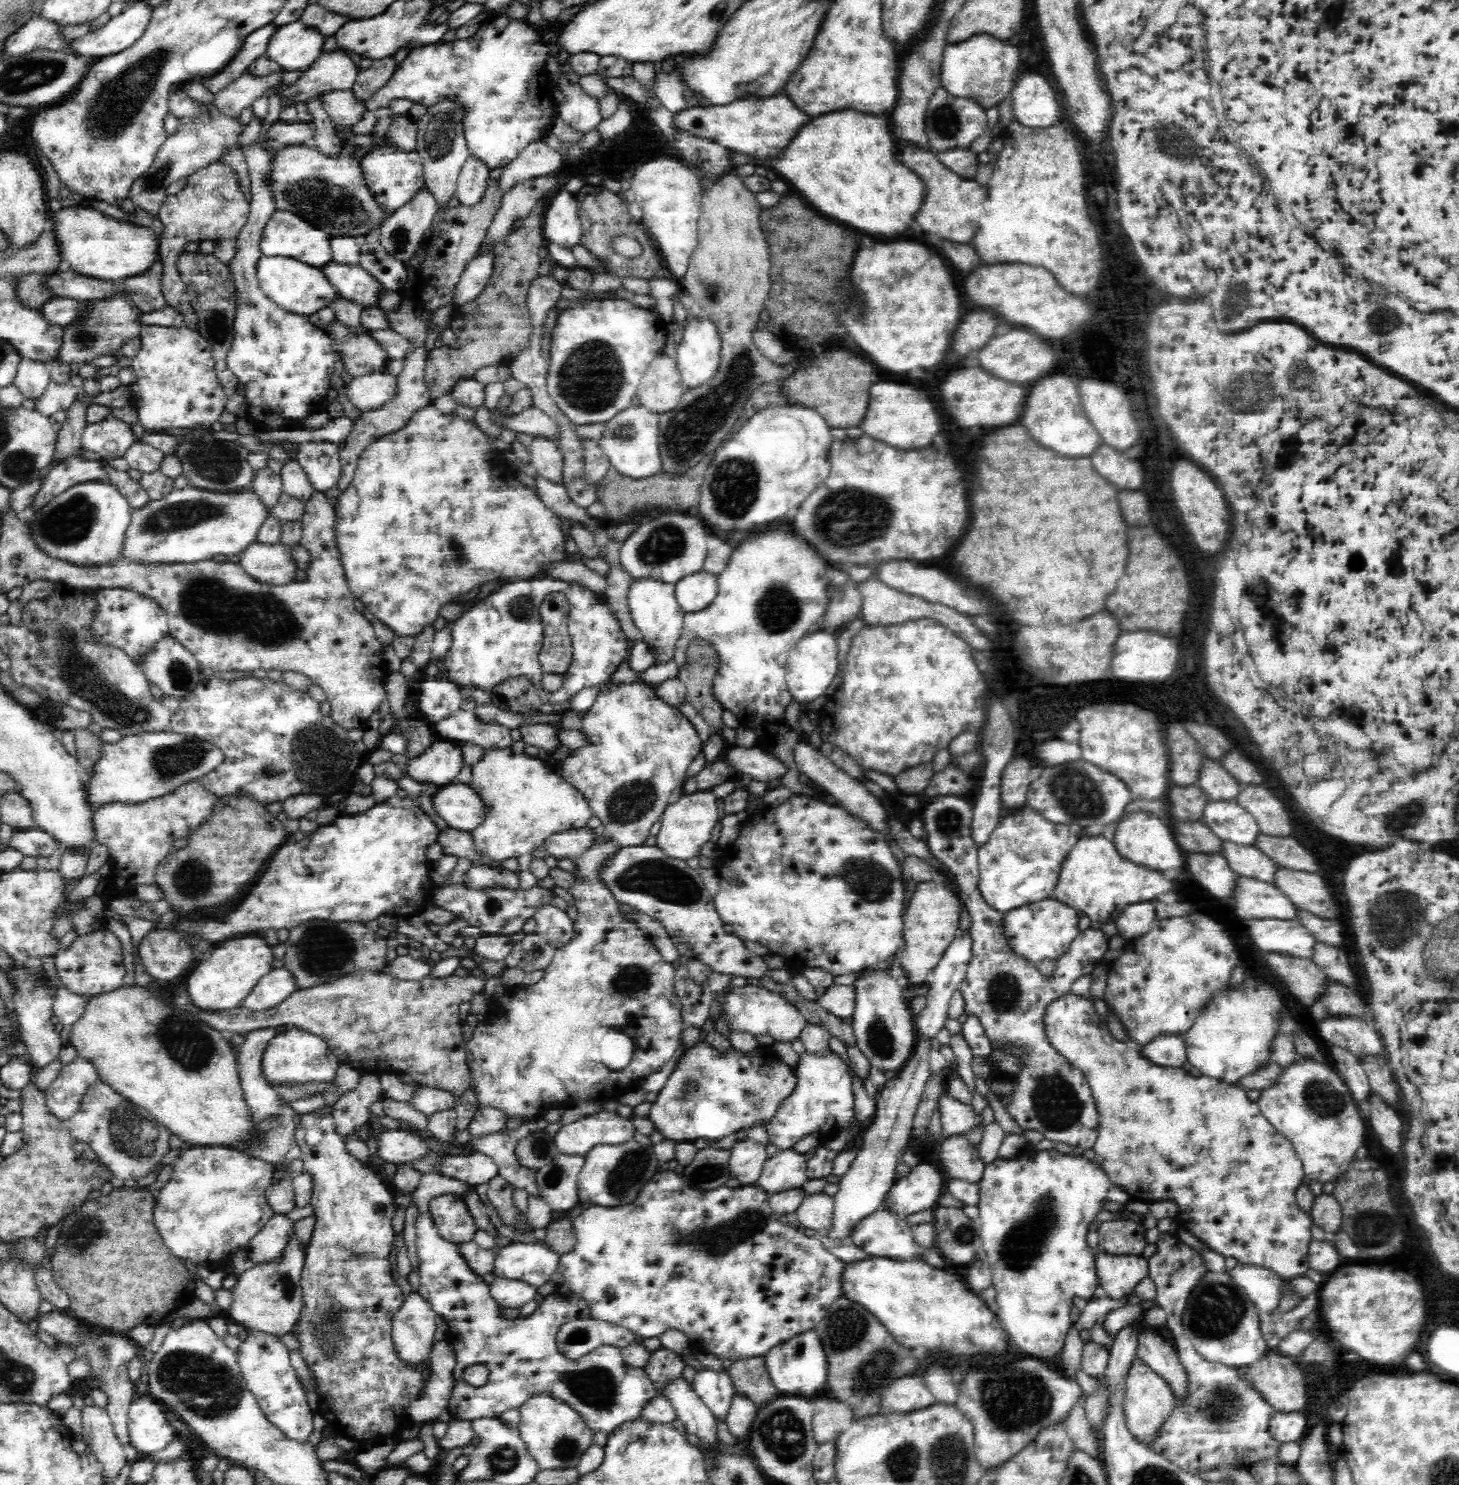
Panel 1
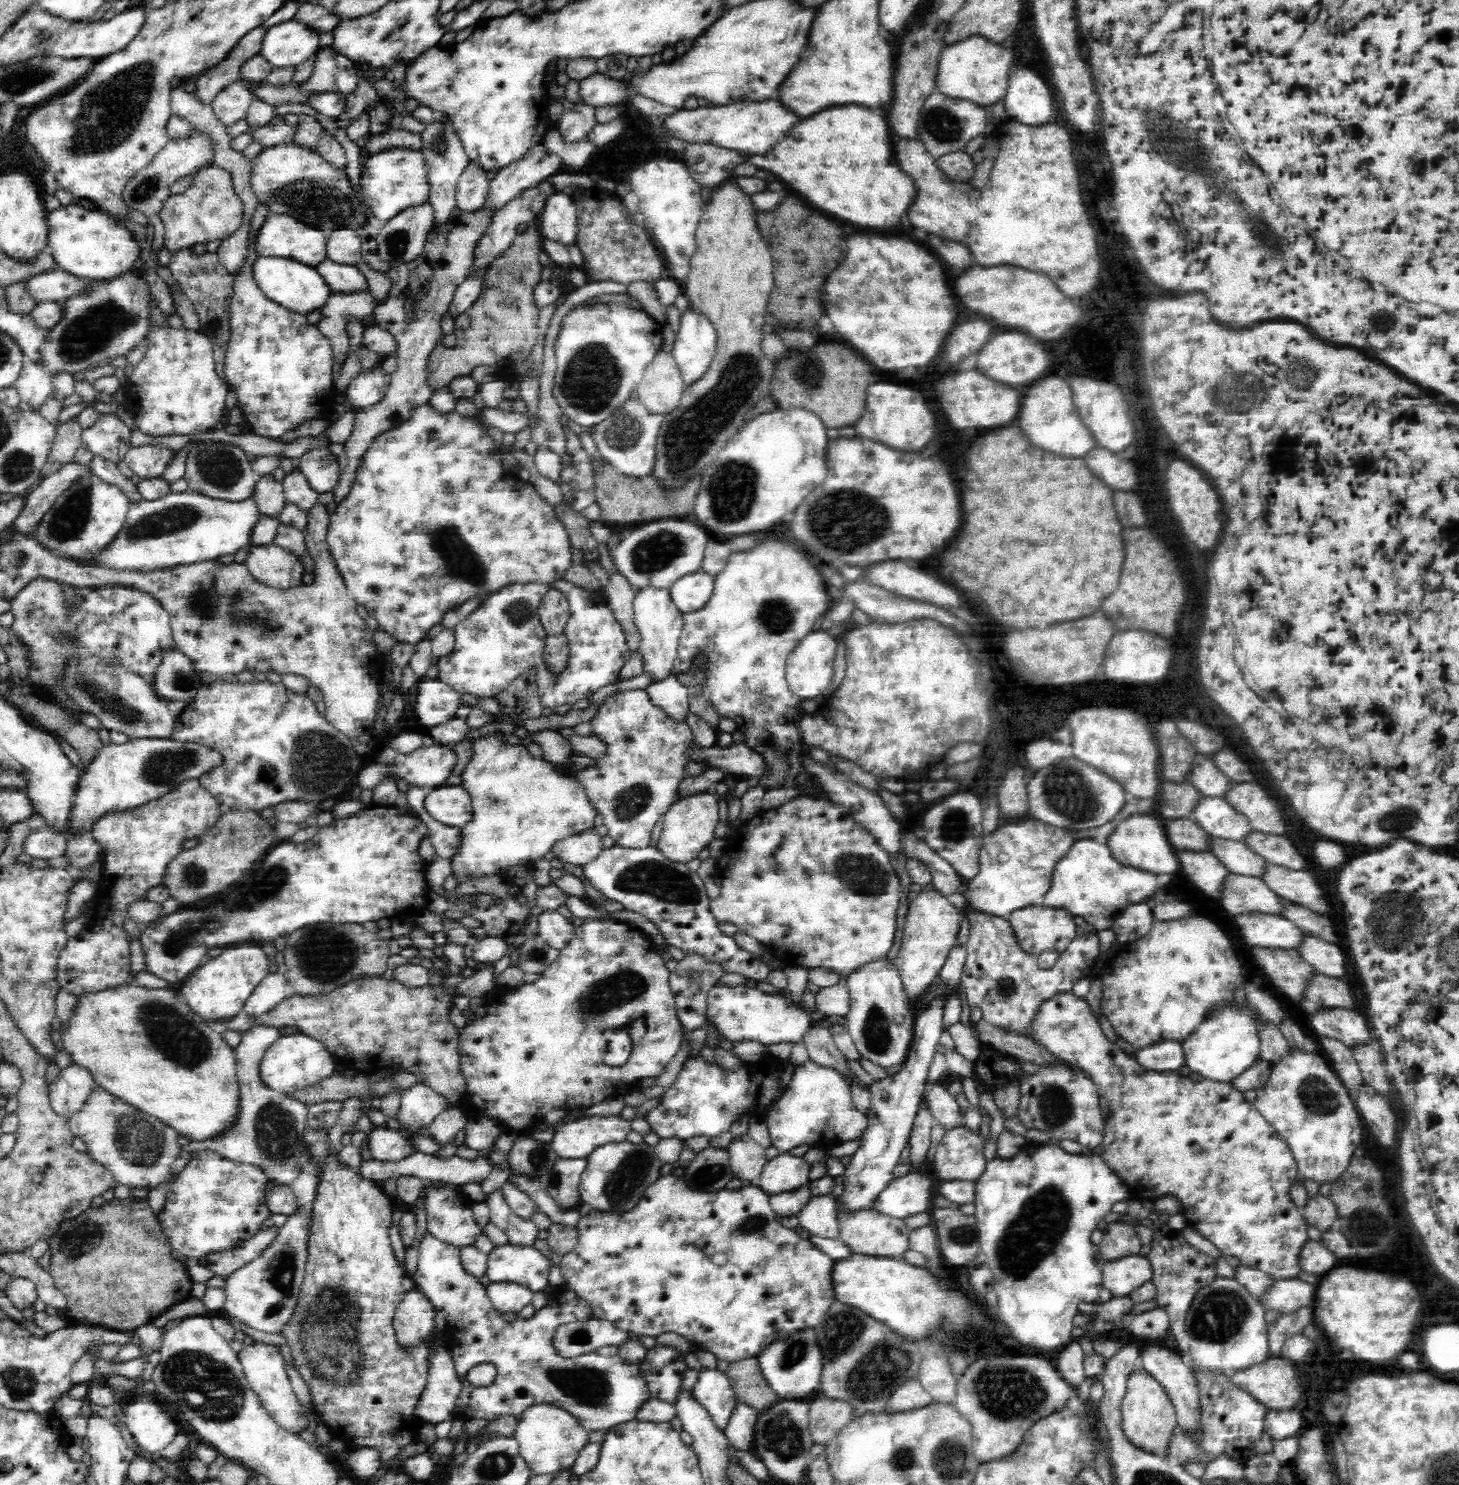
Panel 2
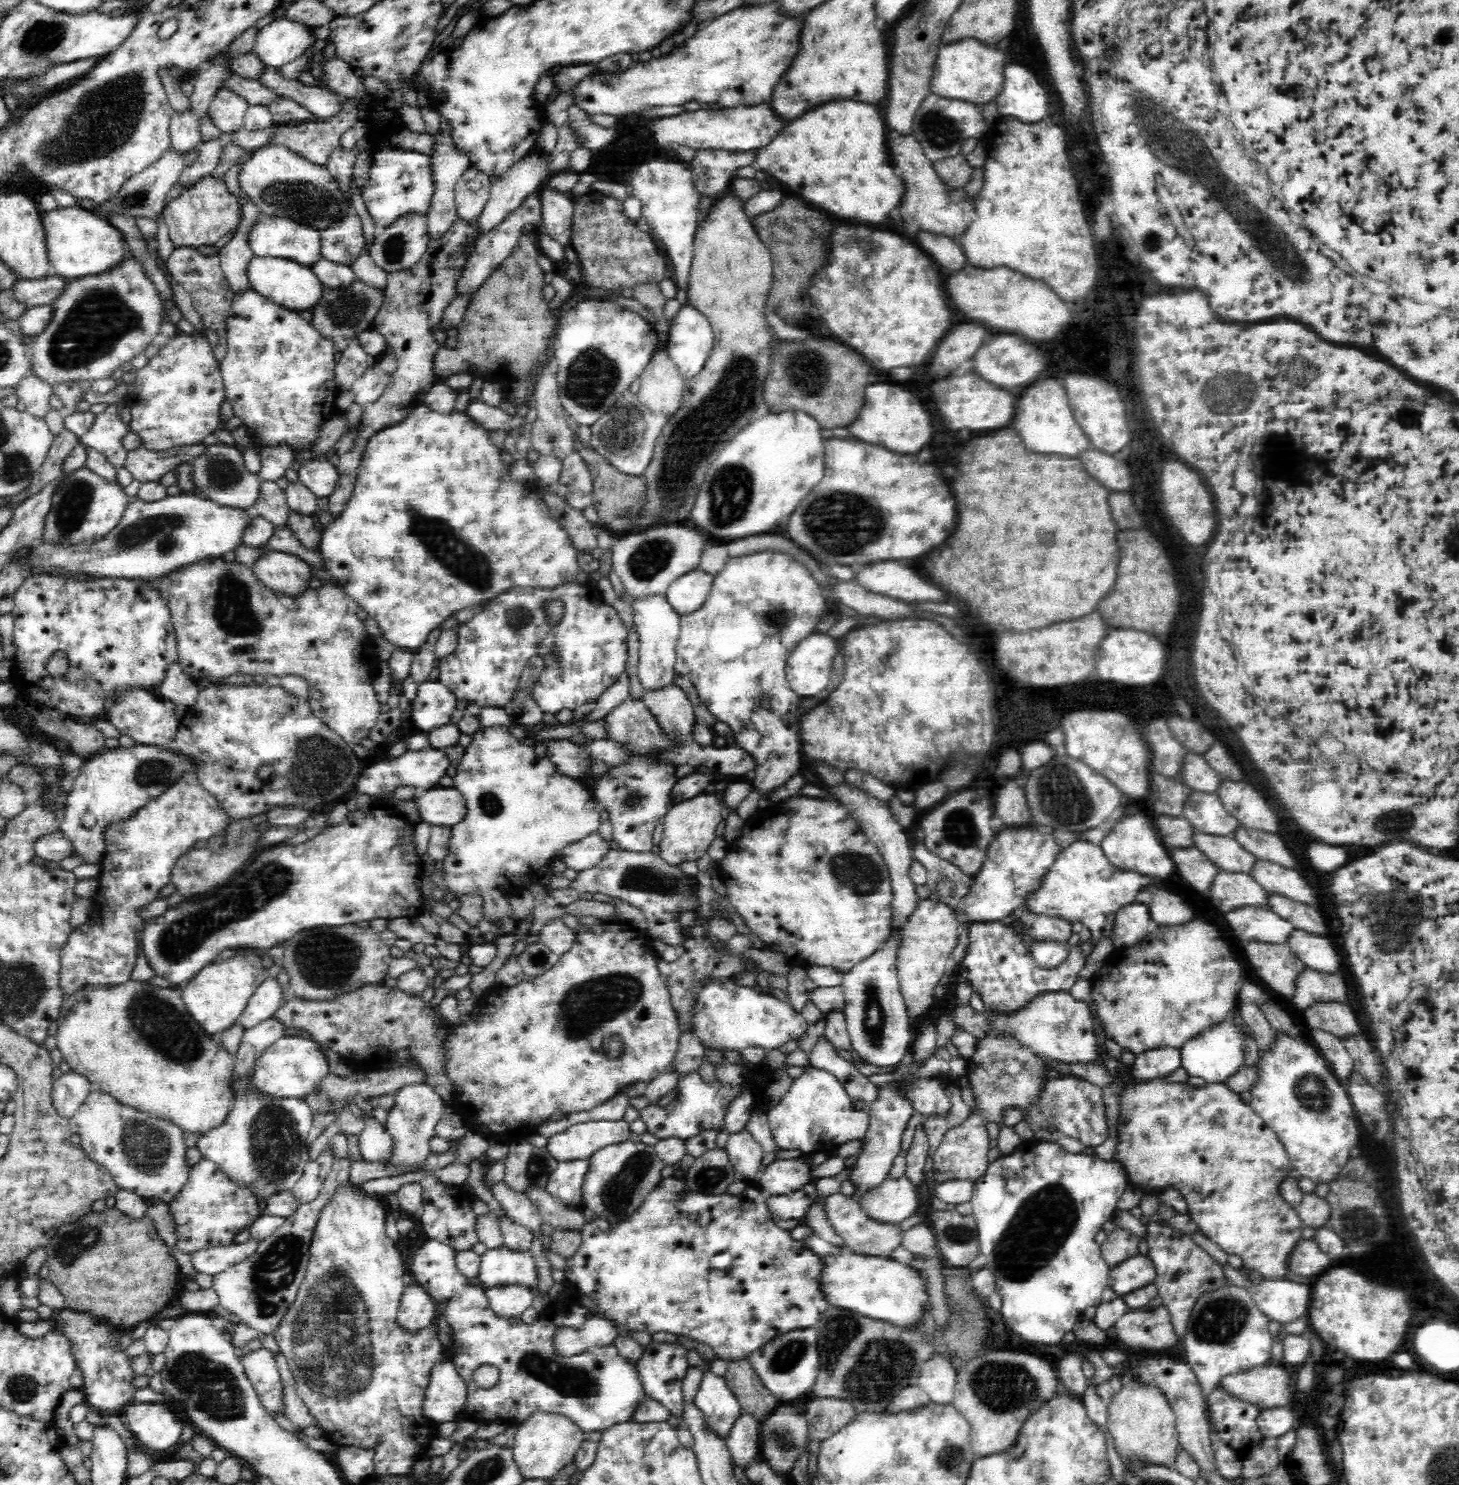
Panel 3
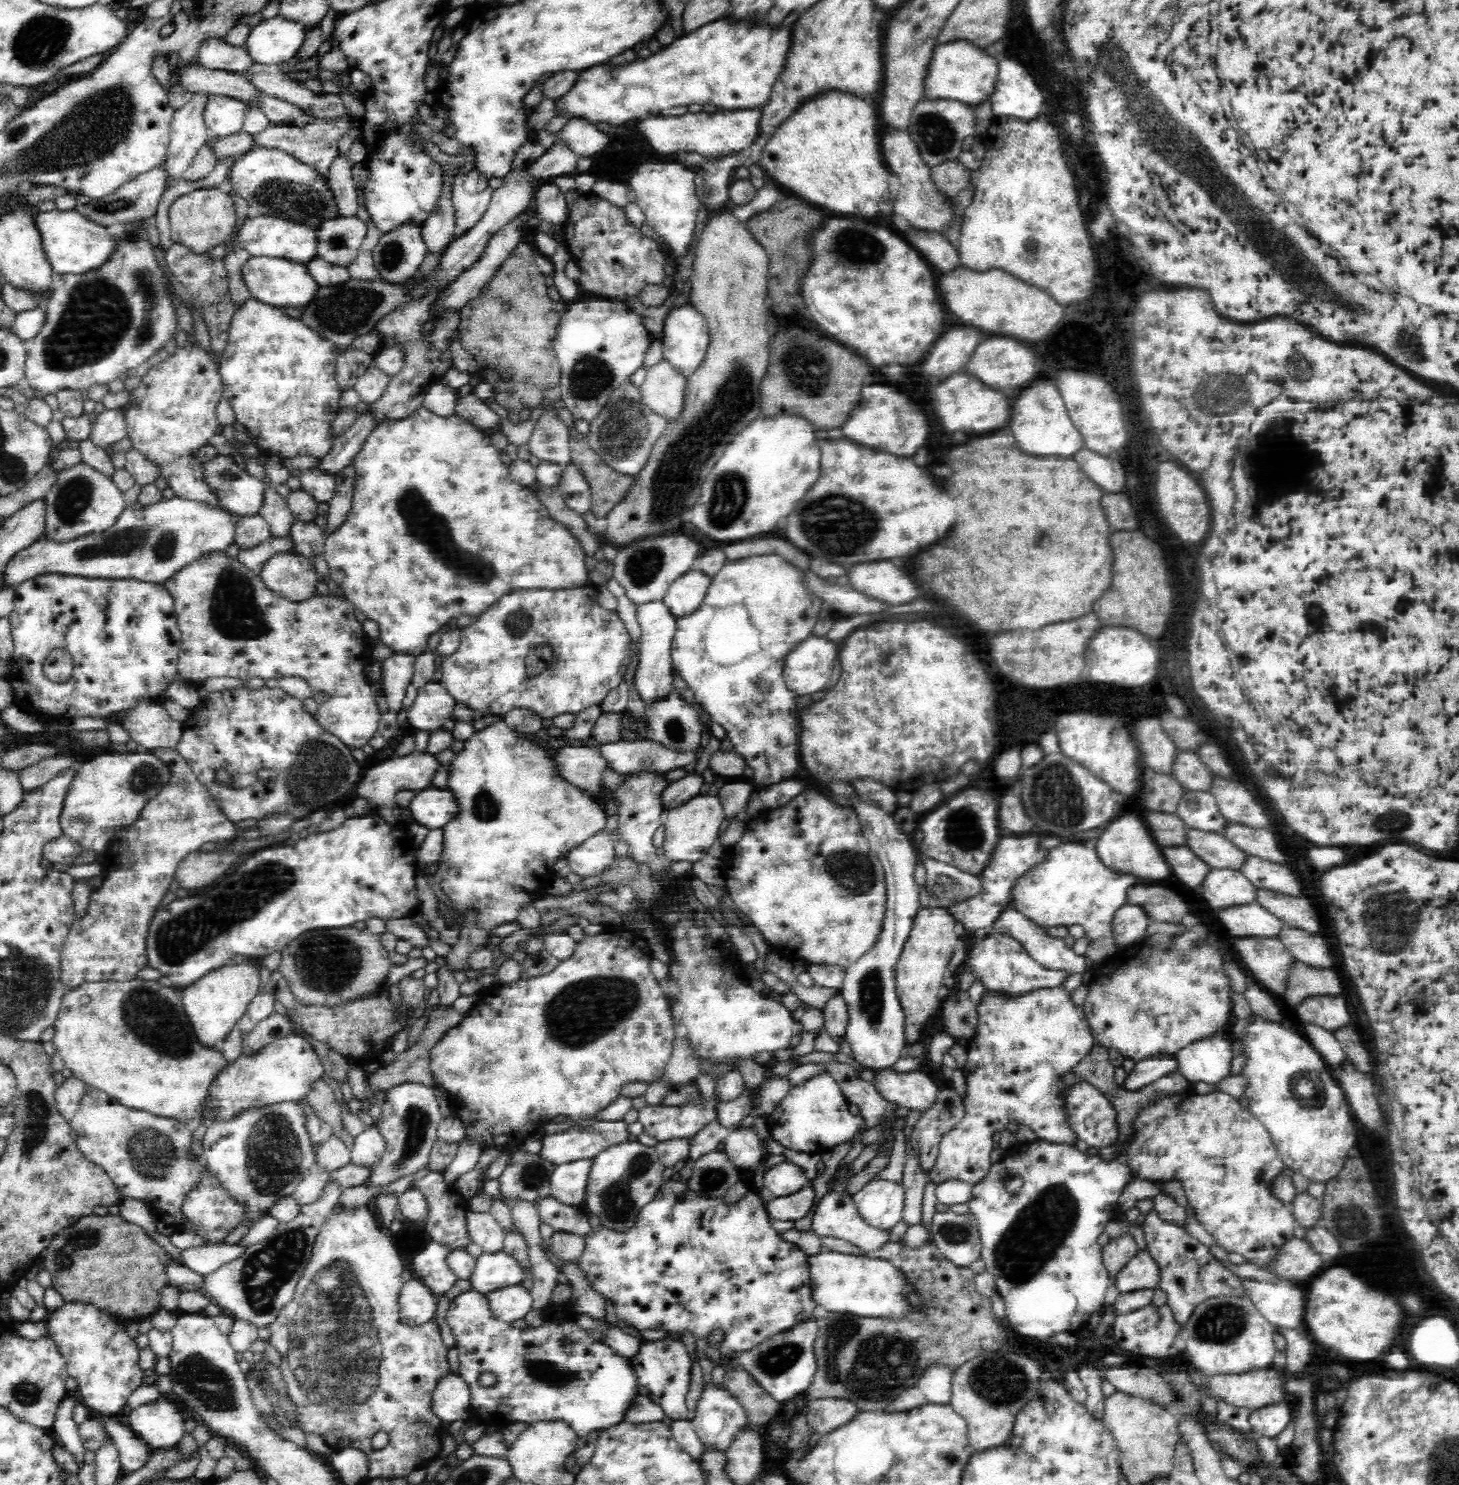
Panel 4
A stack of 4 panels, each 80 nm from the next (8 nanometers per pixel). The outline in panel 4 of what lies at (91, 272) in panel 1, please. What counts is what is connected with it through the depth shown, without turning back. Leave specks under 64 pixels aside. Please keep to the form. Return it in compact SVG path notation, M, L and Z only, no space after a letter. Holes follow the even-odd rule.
M76 209L39 211L35 216L35 225L51 270L56 274L84 274L87 270L98 268L114 253L115 238L108 235L106 227L84 218Z

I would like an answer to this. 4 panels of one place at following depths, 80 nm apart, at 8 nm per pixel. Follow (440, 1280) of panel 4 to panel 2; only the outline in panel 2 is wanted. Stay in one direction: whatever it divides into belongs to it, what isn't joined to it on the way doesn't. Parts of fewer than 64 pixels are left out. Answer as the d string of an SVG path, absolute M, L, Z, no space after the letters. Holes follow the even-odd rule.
M426 1233L420 1243L416 1271L411 1277L415 1288L429 1299L434 1310L443 1310L447 1315L449 1341L446 1348L451 1353L456 1373L464 1387L457 1400L456 1419L484 1419L488 1422L499 1416L514 1416L519 1419L534 1404L546 1403L575 1415L587 1431L598 1432L610 1430L620 1423L634 1419L644 1402L648 1401L648 1384L640 1374L640 1366L625 1362L620 1357L617 1346L605 1346L575 1358L558 1356L556 1346L553 1345L558 1326L592 1317L592 1307L573 1290L556 1289L549 1297L547 1306L537 1310L529 1319L508 1318L508 1314L499 1313L492 1307L486 1287L464 1270L460 1263L460 1249L434 1238L430 1233ZM483 1363L494 1365L497 1371L494 1384L488 1388L478 1388L467 1379L468 1372Z

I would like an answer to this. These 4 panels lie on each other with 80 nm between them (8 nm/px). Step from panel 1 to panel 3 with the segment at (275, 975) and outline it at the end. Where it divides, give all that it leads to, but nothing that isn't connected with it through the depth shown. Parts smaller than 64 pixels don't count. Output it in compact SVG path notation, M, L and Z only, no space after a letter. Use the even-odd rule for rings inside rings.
M267 976L265 982L249 998L238 1023L244 1027L244 1030L248 1030L259 1022L272 1017L282 1002L280 984L276 979Z

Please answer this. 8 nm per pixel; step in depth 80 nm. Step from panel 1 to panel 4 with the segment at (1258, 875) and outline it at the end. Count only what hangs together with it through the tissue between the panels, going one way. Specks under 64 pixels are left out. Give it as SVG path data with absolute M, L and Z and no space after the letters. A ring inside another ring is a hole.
M1185 829L1186 846L1210 869L1240 870L1247 854L1232 845L1221 833L1209 833L1196 829Z

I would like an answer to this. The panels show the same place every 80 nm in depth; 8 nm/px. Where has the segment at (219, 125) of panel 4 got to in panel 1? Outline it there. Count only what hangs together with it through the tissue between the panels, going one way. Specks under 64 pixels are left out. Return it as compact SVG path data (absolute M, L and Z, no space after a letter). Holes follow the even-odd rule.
M282 70L280 73L258 77L245 71L232 84L214 95L213 106L220 113L238 119L242 110L251 106L254 100L263 95L268 88L282 84L286 73L286 70Z

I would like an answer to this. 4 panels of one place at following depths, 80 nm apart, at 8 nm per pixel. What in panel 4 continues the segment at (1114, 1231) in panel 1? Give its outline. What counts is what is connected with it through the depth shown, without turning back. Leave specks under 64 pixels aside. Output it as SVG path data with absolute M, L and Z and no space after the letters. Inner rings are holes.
M1127 1233L1118 1238L1110 1239L1102 1247L1103 1263L1108 1271L1108 1275L1114 1282L1117 1274L1128 1264L1131 1258L1139 1252L1138 1246L1134 1242L1131 1233Z

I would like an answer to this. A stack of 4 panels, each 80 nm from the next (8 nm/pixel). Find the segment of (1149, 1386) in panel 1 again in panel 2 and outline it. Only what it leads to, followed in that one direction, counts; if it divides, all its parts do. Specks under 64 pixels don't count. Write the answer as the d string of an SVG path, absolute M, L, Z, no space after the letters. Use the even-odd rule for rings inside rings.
M1135 1372L1129 1375L1127 1388L1120 1408L1120 1429L1129 1443L1140 1447L1152 1454L1158 1454L1166 1458L1165 1451L1168 1450L1169 1440L1173 1437L1173 1430L1177 1427L1175 1407L1168 1399L1164 1388L1148 1375L1147 1372Z

